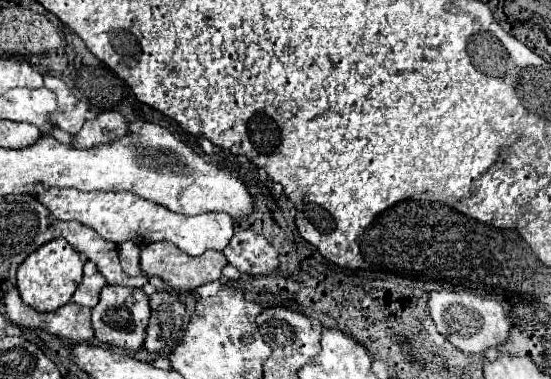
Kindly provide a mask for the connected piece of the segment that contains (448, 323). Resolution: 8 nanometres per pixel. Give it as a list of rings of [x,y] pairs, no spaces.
[[[433,291],[429,295],[429,311],[437,331],[465,353],[485,353],[487,349],[499,349],[507,341],[511,329],[507,313],[497,301],[483,299],[467,291]]]

